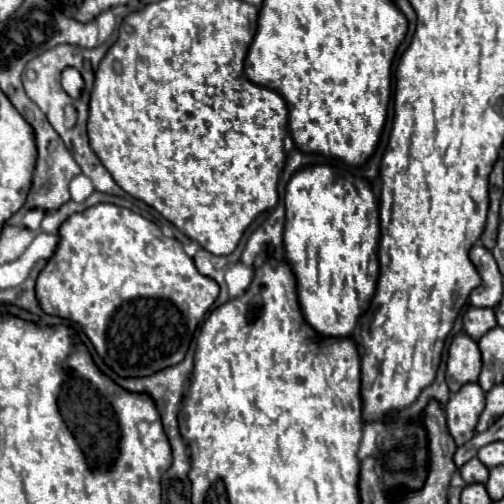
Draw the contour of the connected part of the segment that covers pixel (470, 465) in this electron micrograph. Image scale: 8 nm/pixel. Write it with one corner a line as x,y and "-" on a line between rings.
474,457
462,467
460,475
466,483
486,483
488,481
488,467
478,457

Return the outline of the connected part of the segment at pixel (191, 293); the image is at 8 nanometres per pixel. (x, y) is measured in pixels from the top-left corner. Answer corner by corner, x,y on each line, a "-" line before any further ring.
98,203
94,207
88,207
82,213
70,215
60,225
58,235
60,235
58,251
46,263
44,271
40,271
40,275
36,279
36,299
38,299
40,307
42,307
42,311
48,313
48,315
56,315
56,317
62,317
62,319
68,319
68,321
76,323
84,331
84,335
90,339
90,343
94,345
98,357
118,377
148,377
148,375
154,375
154,373
162,371
162,369
166,369
166,367
178,365
186,357
188,345
190,345
190,341
194,337
194,331
196,331
198,323
204,319
204,315
208,313
208,309
218,299
218,285
216,285
216,281
210,281
208,277
202,277
198,273
198,269
194,267
194,261
184,253
182,245
178,241
174,241
174,239
166,239
156,223
152,223
152,221
144,219
142,215
138,215
138,213
130,211
130,209
124,209
124,207
116,207
116,205
110,205
110,203

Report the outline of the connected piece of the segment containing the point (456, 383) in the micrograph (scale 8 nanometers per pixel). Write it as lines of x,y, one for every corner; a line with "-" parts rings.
464,331
458,333
448,349
448,365
446,365
446,383
452,393
456,393
464,383
478,381
482,369
478,343
468,337

